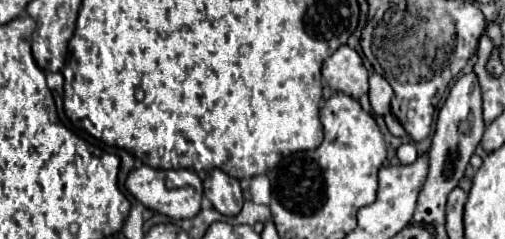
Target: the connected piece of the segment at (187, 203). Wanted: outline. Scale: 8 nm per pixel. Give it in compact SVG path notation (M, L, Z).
M141 166L129 174L125 186L139 202L143 202L143 206L147 206L159 214L165 214L169 218L175 218L175 220L197 216L201 210L203 182L193 170L187 170L187 168L157 170L151 166Z

